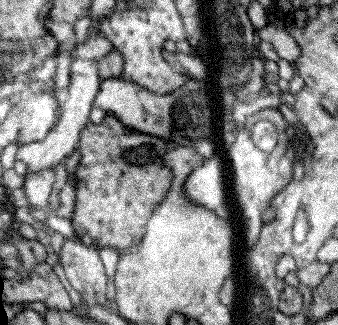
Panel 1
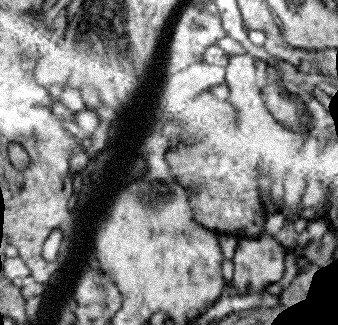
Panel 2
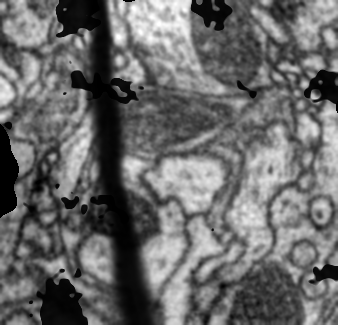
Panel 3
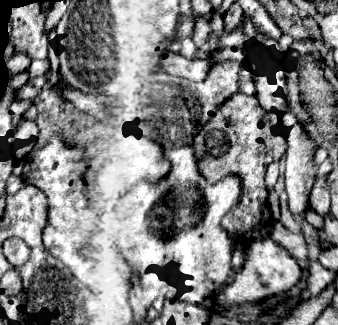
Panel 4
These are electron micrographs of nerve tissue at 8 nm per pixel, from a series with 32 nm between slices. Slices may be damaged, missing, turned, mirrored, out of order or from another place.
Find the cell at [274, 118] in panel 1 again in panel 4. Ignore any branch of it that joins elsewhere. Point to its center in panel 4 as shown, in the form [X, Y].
[56, 169]

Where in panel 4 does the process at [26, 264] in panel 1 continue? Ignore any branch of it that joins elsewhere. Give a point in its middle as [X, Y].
[333, 235]

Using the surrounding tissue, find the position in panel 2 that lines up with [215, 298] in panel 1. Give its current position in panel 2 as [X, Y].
[125, 305]

